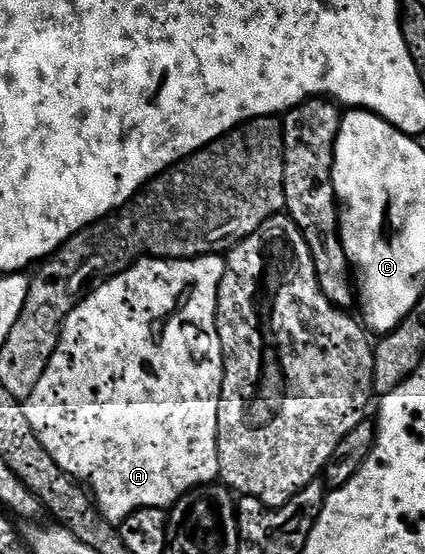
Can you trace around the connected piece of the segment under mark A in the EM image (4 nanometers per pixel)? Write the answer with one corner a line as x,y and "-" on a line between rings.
208,254
205,258
143,258
129,270
116,274
109,282
97,286
76,305
74,312
68,314
60,330
58,348
42,372
42,380
34,384
34,392
23,403
26,420
38,436
42,448
71,478
86,484
97,510
104,515
107,522
119,524
136,510
142,508
171,508
183,494
188,494
198,486
215,483
220,476
218,464
218,404
224,379
224,353
222,340
218,336
216,313
218,312
218,292
224,275
223,257

